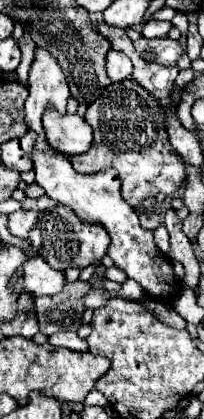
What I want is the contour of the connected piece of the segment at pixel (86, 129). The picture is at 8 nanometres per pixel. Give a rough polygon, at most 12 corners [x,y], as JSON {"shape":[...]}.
{"shape":[[46,110],[48,142],[68,156],[92,146],[92,126],[78,114]]}

